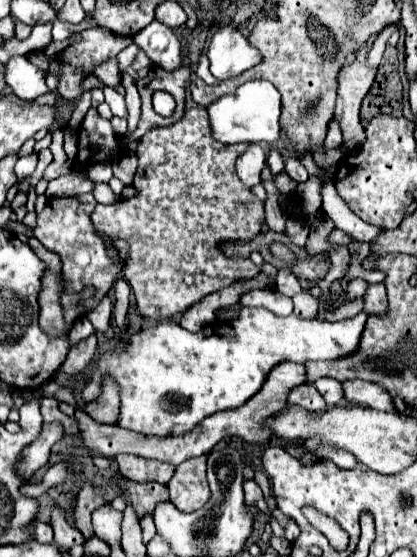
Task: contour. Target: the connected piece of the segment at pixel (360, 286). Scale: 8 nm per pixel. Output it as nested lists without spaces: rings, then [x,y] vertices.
[[[355,278],[355,280],[351,280],[349,290],[347,290],[349,300],[353,300],[353,298],[357,298],[357,296],[363,296],[367,288],[369,288],[369,284],[367,284],[363,278]]]

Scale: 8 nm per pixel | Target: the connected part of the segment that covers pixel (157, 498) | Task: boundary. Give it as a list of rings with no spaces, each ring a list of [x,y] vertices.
[[[119,480],[119,486],[129,496],[129,500],[135,506],[139,518],[145,512],[153,512],[157,502],[169,500],[167,486],[163,486],[159,482],[123,482],[123,480]]]

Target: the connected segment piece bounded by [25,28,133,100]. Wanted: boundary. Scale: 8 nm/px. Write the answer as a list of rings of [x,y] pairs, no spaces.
[[[93,28],[93,30],[83,30],[83,32],[77,32],[77,34],[69,36],[65,40],[65,44],[67,46],[53,56],[59,64],[53,64],[53,60],[47,56],[47,50],[33,50],[25,58],[29,62],[33,62],[39,70],[43,70],[45,74],[57,76],[57,80],[59,80],[57,92],[59,92],[61,98],[65,98],[65,100],[79,100],[81,94],[83,94],[83,82],[85,82],[85,78],[93,76],[93,72],[95,72],[95,68],[99,64],[107,62],[109,58],[115,58],[123,48],[127,48],[129,44],[133,44],[133,40],[131,38],[121,38],[119,34],[113,34],[109,30]]]

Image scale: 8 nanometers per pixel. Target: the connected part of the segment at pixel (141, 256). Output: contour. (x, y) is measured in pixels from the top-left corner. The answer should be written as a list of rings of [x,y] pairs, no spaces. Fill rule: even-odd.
[[[189,108],[185,112],[185,116],[171,124],[171,126],[157,126],[153,130],[149,130],[143,138],[138,141],[137,144],[137,158],[139,158],[139,168],[137,168],[137,174],[135,174],[135,190],[137,194],[129,200],[119,200],[111,206],[103,206],[103,204],[97,204],[95,212],[91,214],[91,220],[97,228],[97,232],[109,236],[109,238],[121,238],[121,240],[127,240],[129,242],[129,256],[127,256],[127,264],[125,264],[125,278],[129,282],[129,286],[133,288],[135,292],[135,308],[137,308],[137,314],[143,318],[143,320],[165,320],[165,318],[171,318],[175,314],[181,314],[185,312],[187,308],[191,308],[193,304],[197,304],[203,296],[211,294],[211,292],[217,292],[229,284],[233,284],[237,278],[253,278],[259,274],[259,268],[251,262],[251,260],[243,260],[243,258],[227,258],[219,248],[217,244],[223,242],[223,240],[251,240],[259,230],[261,230],[261,220],[265,216],[265,210],[263,210],[263,202],[253,194],[251,188],[247,188],[241,178],[237,176],[237,170],[235,170],[235,162],[237,158],[245,152],[249,144],[237,144],[237,146],[221,146],[221,142],[215,142],[211,130],[209,130],[209,114],[205,108]]]

